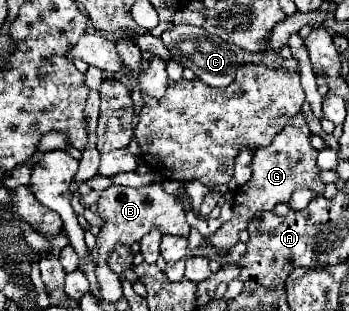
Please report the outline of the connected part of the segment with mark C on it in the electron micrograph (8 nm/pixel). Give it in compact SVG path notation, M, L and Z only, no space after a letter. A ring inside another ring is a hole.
M180 24L174 26L172 30L164 32L164 46L170 50L170 56L180 62L184 68L190 68L198 80L212 88L224 88L234 80L234 74L238 66L242 64L260 64L260 66L270 66L270 68L282 68L282 70L298 70L298 60L294 56L282 58L280 52L276 50L266 50L266 52L248 52L238 46L230 46L230 42L222 42L222 38L214 38L212 34L206 34L206 30Z

